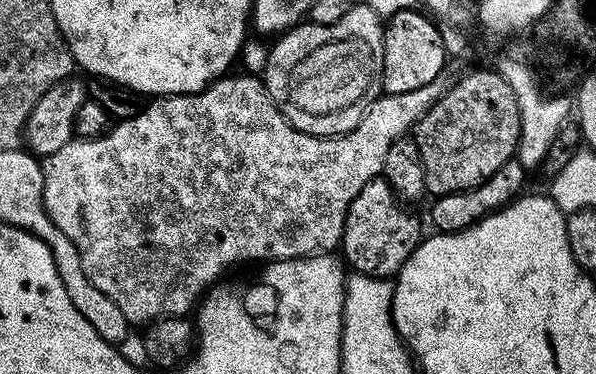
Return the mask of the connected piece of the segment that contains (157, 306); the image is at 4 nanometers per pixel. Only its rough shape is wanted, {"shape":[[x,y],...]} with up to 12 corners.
{"shape":[[256,75],[156,95],[43,162],[133,326],[239,261],[335,250],[448,90],[296,129]]}

